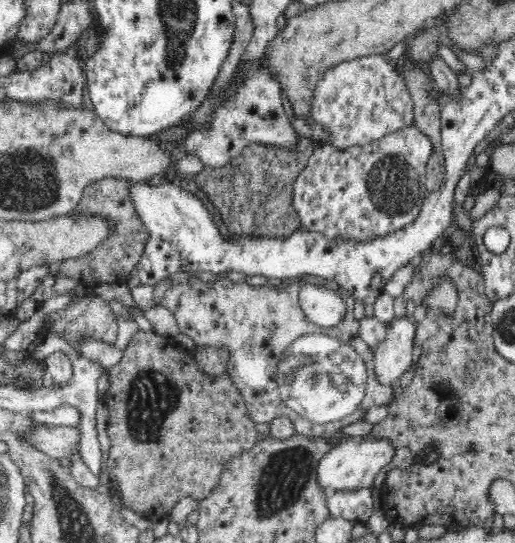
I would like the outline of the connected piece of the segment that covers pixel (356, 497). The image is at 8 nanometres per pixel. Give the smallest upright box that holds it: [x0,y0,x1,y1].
[327,487,374,523]

